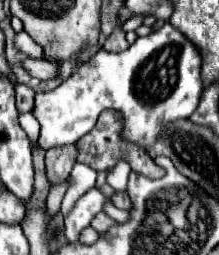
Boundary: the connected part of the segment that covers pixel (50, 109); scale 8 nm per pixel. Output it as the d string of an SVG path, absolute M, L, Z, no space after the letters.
M166 22L162 28L156 32L138 38L130 50L124 52L108 52L108 50L98 50L88 62L78 64L72 72L70 78L66 78L58 88L52 92L40 92L36 94L34 102L34 118L40 122L40 138L38 144L42 150L50 150L56 146L66 146L74 144L80 140L84 134L90 132L90 128L96 124L98 114L104 110L120 110L124 116L124 138L130 142L136 142L140 146L150 146L156 142L158 134L162 132L164 124L188 118L196 108L202 98L202 76L200 76L200 66L202 66L202 54L200 50L170 22Z

